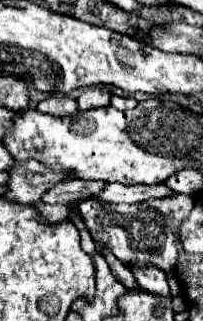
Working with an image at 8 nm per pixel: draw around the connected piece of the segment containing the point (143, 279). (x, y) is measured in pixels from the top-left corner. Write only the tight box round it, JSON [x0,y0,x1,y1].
[131,269,171,297]

